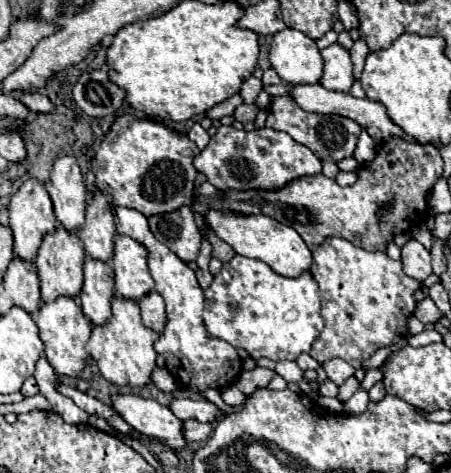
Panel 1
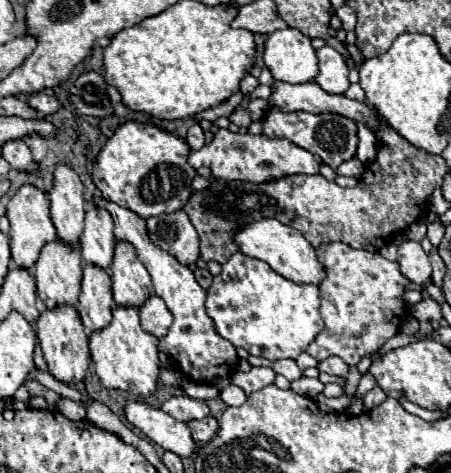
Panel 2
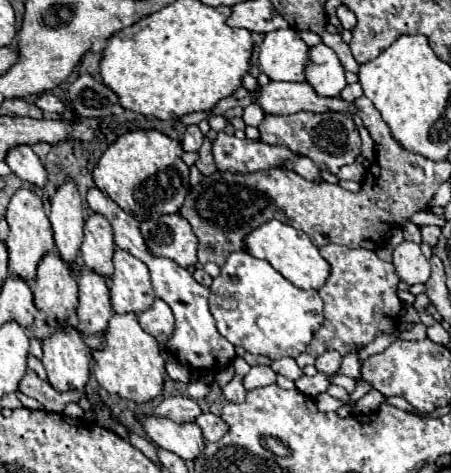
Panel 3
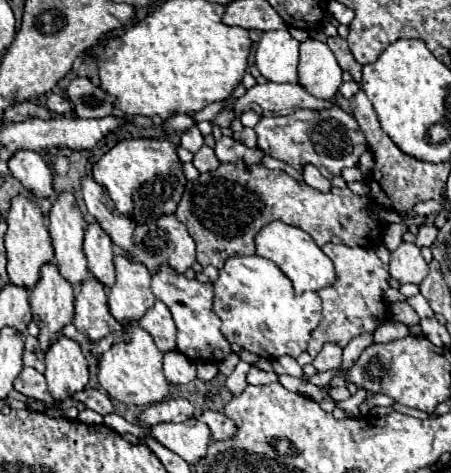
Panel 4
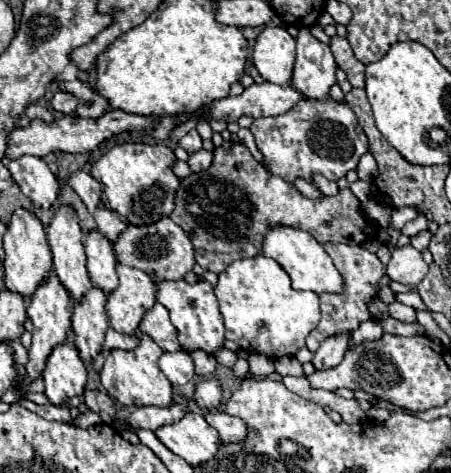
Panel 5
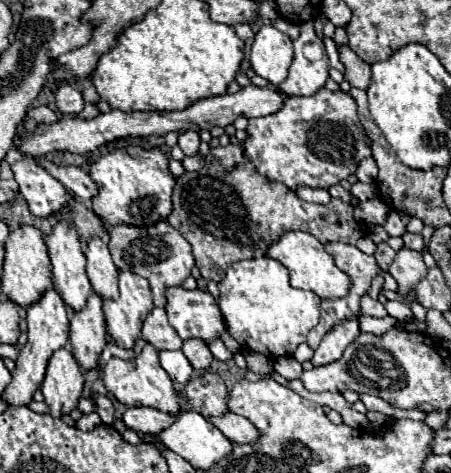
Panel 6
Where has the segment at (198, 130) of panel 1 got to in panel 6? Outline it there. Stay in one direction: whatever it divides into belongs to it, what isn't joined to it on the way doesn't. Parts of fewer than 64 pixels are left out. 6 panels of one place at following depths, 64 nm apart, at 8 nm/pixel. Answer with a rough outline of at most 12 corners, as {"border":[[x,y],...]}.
{"border":[[182,132],[178,146],[186,156],[198,154],[200,136]]}

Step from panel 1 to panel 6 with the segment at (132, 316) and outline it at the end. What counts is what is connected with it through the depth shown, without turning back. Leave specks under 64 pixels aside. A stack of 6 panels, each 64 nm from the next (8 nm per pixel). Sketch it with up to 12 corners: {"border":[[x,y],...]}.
{"border":[[158,350],[112,358],[102,380],[124,406],[180,412]]}

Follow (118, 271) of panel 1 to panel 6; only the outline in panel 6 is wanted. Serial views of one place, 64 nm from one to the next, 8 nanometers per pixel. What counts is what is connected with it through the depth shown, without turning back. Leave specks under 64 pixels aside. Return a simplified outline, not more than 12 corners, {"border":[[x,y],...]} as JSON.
{"border":[[120,270],[120,296],[104,300],[108,332],[132,348],[154,308],[144,276]]}

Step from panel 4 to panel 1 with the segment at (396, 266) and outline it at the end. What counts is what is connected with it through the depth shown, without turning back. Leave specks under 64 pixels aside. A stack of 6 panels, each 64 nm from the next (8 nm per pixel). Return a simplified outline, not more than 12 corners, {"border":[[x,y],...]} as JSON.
{"border":[[416,240],[402,246],[404,272],[418,282],[432,274],[430,252]]}

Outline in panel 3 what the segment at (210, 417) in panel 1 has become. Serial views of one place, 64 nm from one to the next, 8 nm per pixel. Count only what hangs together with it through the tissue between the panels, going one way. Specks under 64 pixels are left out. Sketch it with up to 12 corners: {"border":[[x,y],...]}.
{"border":[[186,396],[164,398],[154,414],[194,422],[202,408]]}

